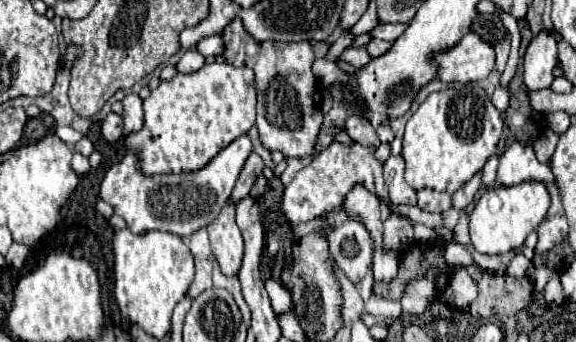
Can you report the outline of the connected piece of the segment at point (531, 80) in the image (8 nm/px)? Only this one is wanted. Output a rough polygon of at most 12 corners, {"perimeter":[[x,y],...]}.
{"perimeter":[[539,31],[523,61],[529,91],[545,89],[557,65],[557,39]]}

